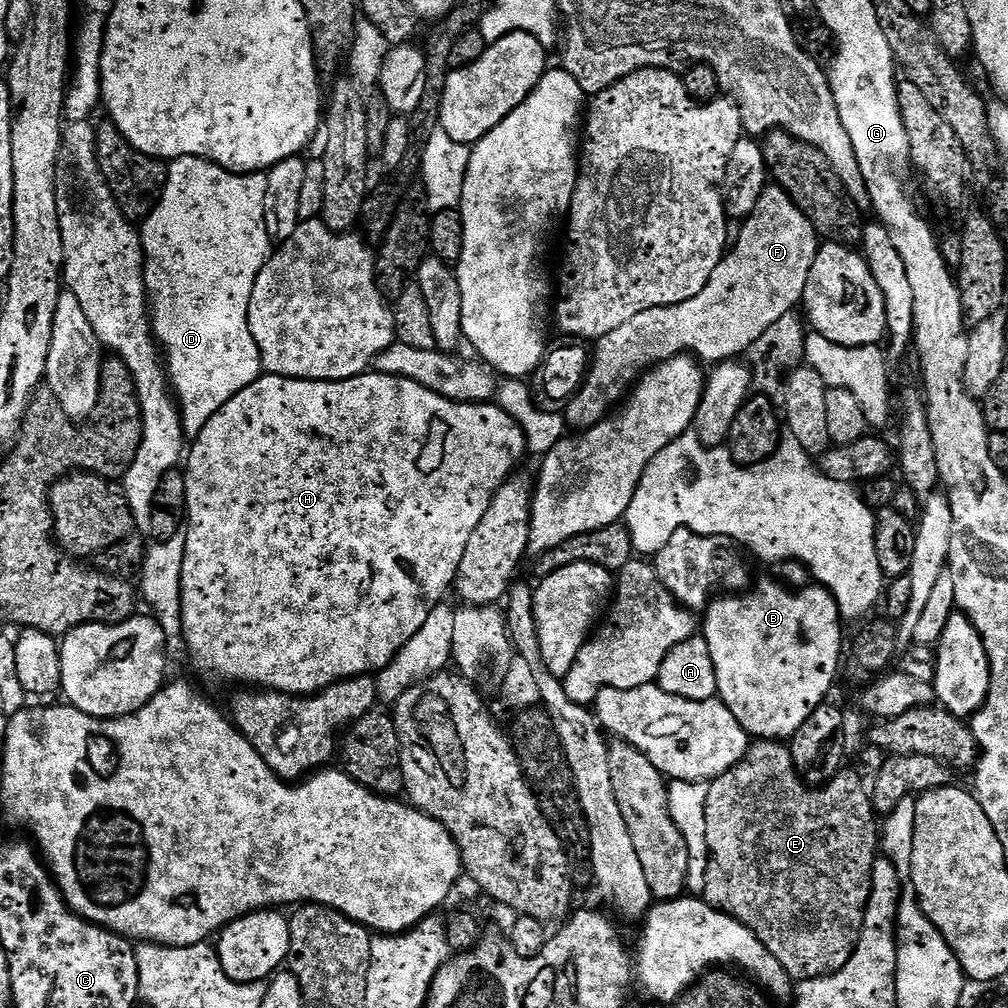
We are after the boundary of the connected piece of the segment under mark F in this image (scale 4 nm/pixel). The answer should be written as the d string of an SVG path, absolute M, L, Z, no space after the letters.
M768 186L762 198L758 198L758 206L743 224L740 237L737 240L735 237L734 243L718 262L714 274L710 274L710 282L702 286L702 294L686 302L642 310L642 314L634 314L626 326L618 326L618 330L610 330L610 334L595 341L590 352L588 377L584 379L579 392L564 406L562 415L569 429L587 430L603 422L654 364L685 354L691 354L701 361L709 360L712 366L743 357L754 342L758 342L758 338L762 338L762 334L766 334L766 330L770 330L770 326L782 318L782 314L793 311L803 301L806 282L818 251L818 237L806 214L798 210L795 202L779 186Z

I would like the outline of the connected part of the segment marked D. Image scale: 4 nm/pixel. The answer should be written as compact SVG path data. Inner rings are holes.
M184 156L181 160L171 161L167 165L168 179L164 182L164 190L160 193L160 199L152 213L143 221L140 232L140 244L144 248L144 290L150 301L150 325L157 345L162 349L162 359L166 365L166 379L174 393L174 399L180 410L180 421L184 424L185 437L195 438L202 434L206 422L234 398L246 386L250 386L262 375L260 367L260 351L258 342L250 334L248 325L248 311L250 310L250 294L254 294L254 282L262 270L262 266L268 260L274 248L274 241L268 236L264 225L264 203L266 202L267 175L263 172L250 172L241 174L227 172L217 164L211 164L208 160L199 160L193 156Z

